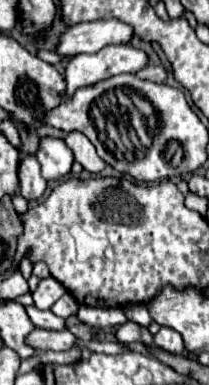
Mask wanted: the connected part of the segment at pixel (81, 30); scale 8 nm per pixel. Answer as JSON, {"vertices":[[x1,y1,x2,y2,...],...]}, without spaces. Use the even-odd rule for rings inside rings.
{"vertices":[[95,20,95,22,81,22,71,26,63,38,57,54,77,56,77,54,91,54,99,52,109,44,129,44,133,38,133,28,119,20]]}

